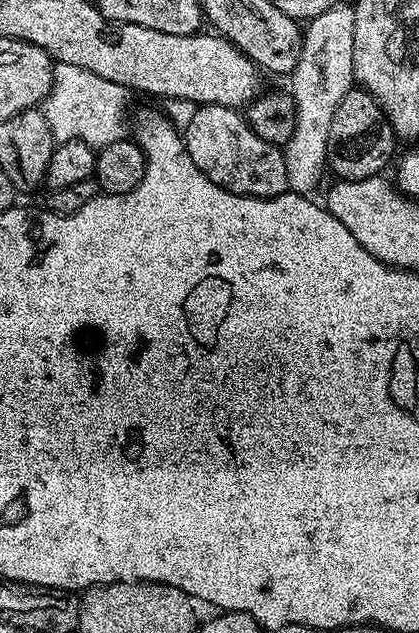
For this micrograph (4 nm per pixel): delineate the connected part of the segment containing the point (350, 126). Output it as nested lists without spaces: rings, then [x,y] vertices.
[[[353,89],[341,97],[337,113],[333,113],[333,125],[329,125],[327,167],[336,180],[374,179],[384,174],[387,162],[396,154],[397,140],[391,122],[385,117],[381,105],[365,90]]]

